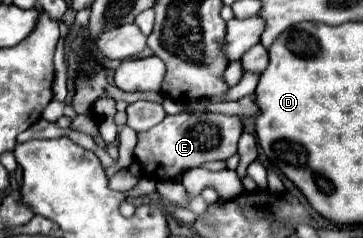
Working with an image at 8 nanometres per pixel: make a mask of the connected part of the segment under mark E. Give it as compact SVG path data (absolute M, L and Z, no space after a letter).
M197 112L197 114L175 114L147 132L141 132L135 146L135 160L141 166L145 178L163 182L175 180L191 168L199 168L211 160L227 160L237 152L237 140L243 134L243 122L239 116Z

